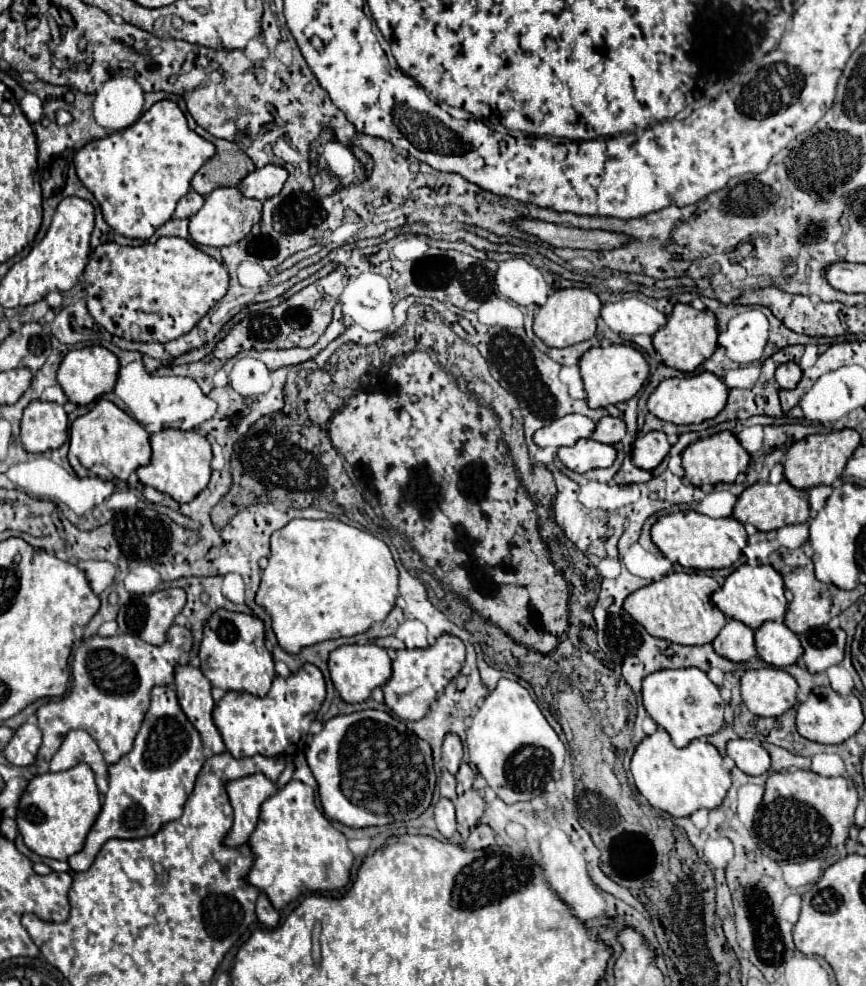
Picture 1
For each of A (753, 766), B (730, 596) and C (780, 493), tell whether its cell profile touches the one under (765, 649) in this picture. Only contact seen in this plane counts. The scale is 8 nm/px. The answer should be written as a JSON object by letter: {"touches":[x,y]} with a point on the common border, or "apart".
{"A":"apart","B":{"touches":[768,621]},"C":"apart"}

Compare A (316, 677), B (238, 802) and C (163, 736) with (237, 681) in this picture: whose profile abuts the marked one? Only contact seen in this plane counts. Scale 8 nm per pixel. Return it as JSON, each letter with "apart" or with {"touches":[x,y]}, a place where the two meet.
{"A":{"touches":[251,692]},"B":"apart","C":"apart"}

